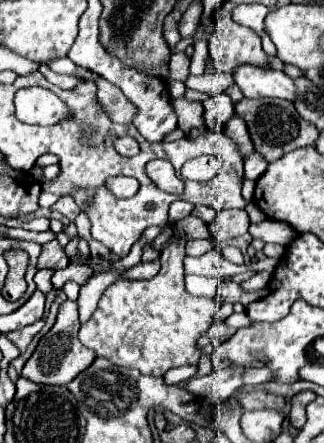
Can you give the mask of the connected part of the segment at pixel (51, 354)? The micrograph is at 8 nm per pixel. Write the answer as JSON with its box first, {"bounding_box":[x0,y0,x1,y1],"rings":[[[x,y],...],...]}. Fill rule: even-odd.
{"bounding_box":[22,300,96,386],"rings":[[[66,300],[62,306],[60,306],[60,312],[58,312],[58,318],[56,318],[56,324],[52,326],[52,330],[38,342],[34,354],[30,356],[30,360],[26,362],[24,370],[22,370],[22,376],[32,380],[32,382],[40,382],[40,384],[58,384],[58,386],[64,386],[68,382],[72,382],[82,370],[86,370],[96,354],[92,350],[88,350],[86,346],[80,344],[78,340],[78,330],[80,330],[80,322],[78,322],[78,304],[76,302],[70,302]]]}

